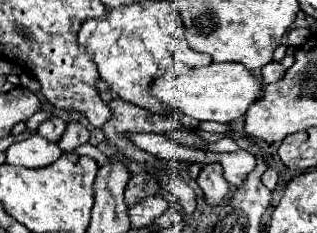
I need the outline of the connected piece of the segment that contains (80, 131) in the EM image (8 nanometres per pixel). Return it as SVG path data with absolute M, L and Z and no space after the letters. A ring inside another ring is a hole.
M69 121L63 137L59 139L59 147L63 151L69 151L69 149L75 149L87 141L89 141L89 129L79 121Z

